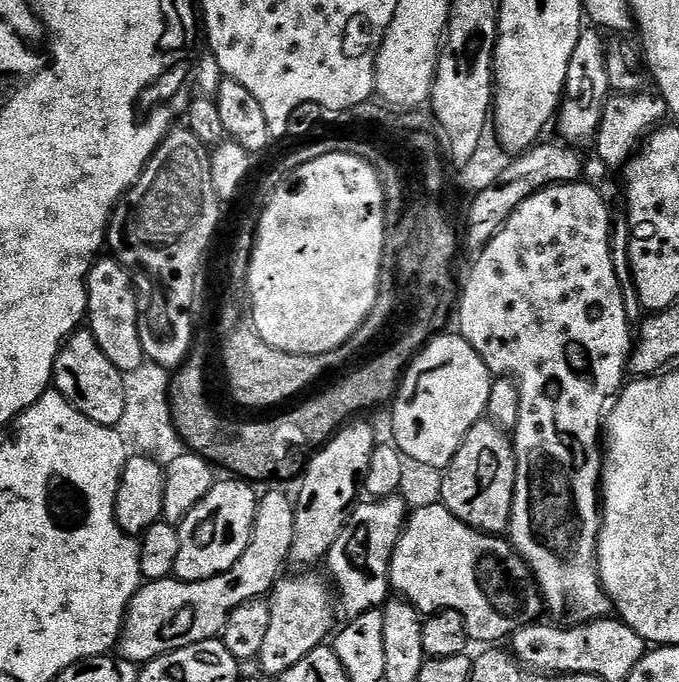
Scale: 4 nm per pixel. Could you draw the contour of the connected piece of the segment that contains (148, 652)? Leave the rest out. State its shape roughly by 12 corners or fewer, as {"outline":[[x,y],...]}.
{"outline":[[263,493],[230,570],[141,583],[118,652],[143,666],[217,639],[289,563],[295,513]]}

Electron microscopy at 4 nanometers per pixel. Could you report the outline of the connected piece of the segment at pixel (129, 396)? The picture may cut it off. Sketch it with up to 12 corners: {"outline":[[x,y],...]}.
{"outline":[[149,360],[125,373],[116,427],[131,453],[164,466],[183,456],[171,375]]}

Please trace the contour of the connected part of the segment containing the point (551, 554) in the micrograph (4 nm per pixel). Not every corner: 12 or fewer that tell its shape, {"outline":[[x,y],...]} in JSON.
{"outline":[[530,194],[459,335],[520,392],[510,539],[560,626],[600,580],[634,328],[612,212]]}

